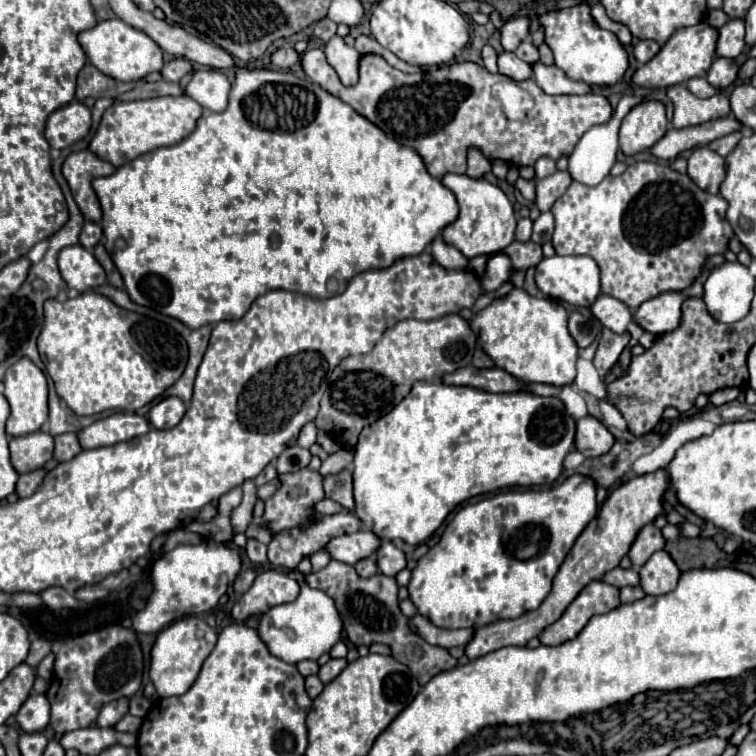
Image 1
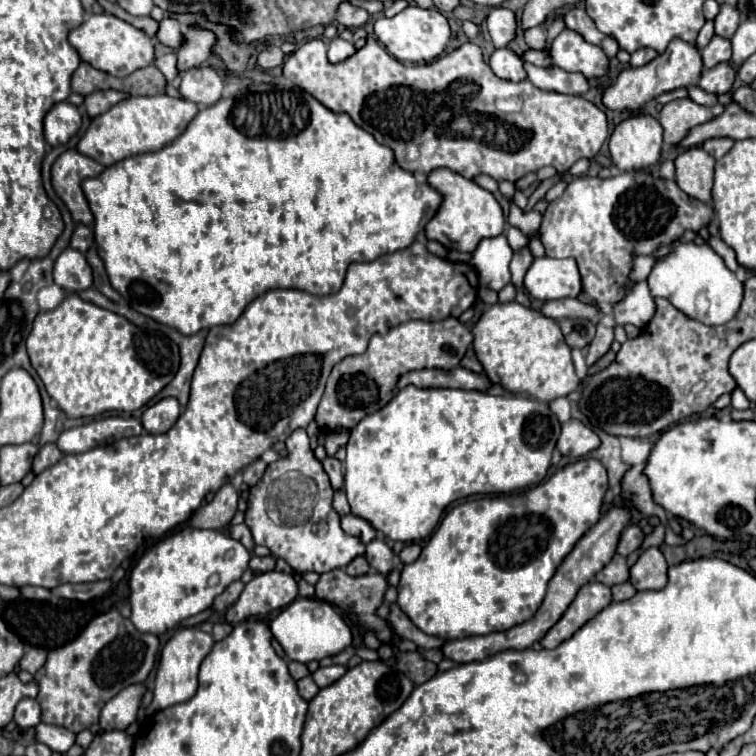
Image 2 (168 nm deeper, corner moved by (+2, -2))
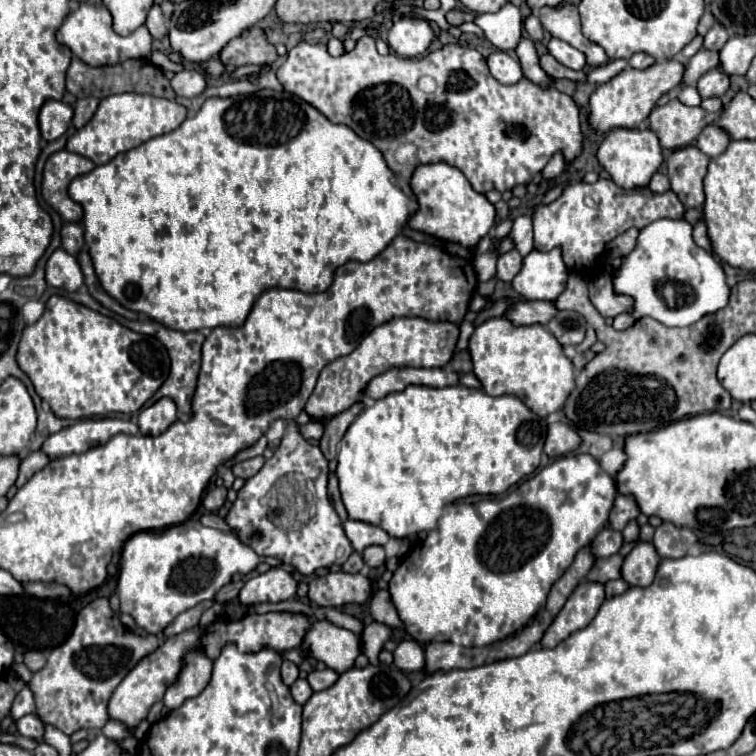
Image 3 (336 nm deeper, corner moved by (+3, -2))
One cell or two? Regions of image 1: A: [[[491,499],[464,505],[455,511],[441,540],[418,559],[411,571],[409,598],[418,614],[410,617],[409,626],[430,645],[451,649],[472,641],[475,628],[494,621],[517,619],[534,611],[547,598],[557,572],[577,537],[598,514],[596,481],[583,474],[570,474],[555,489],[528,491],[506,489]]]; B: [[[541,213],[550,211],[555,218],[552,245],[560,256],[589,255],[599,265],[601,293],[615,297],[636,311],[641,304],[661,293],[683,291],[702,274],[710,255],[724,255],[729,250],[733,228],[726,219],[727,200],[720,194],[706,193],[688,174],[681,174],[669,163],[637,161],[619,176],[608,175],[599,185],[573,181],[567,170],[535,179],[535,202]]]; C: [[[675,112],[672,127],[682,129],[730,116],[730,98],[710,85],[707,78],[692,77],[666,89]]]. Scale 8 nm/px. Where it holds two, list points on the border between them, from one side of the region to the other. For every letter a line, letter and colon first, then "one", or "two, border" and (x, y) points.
A: two, border (418, 614), (426, 616), (434, 624), (444, 628), (467, 626), (474, 628)
B: two, border (573, 181), (554, 201), (550, 210)
C: two, border (686, 82), (686, 86), (696, 96), (701, 98), (715, 94), (718, 90)

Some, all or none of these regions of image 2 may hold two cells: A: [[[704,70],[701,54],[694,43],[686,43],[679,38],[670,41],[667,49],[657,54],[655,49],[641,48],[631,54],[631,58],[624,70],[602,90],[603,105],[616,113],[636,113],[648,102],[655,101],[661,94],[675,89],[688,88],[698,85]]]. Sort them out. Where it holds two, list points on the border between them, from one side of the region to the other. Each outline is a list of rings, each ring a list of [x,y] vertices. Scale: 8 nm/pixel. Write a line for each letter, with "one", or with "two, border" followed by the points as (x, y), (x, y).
A: two, border (658, 55), (640, 66), (626, 66)

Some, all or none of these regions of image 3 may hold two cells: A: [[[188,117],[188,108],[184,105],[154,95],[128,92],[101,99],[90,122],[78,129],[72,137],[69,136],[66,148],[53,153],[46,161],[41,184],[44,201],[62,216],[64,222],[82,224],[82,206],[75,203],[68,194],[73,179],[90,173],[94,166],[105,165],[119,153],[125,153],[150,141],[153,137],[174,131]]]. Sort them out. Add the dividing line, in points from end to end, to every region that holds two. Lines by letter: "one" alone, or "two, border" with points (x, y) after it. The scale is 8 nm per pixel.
A: two, border (65, 148), (71, 152), (86, 156), (95, 165)

